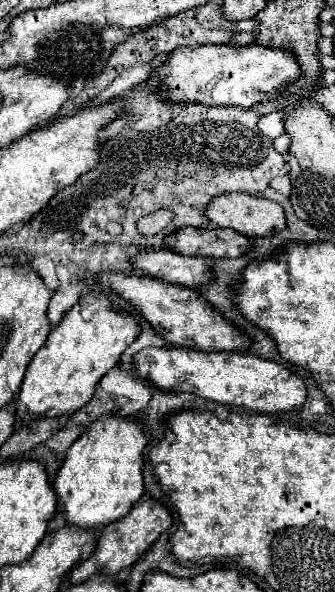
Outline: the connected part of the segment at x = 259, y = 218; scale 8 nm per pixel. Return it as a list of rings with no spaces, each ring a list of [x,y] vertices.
[[[222,194],[212,198],[212,202],[206,206],[206,218],[220,228],[232,228],[238,234],[244,234],[248,238],[272,236],[286,226],[284,210],[280,204],[260,196],[248,196],[248,194]]]

